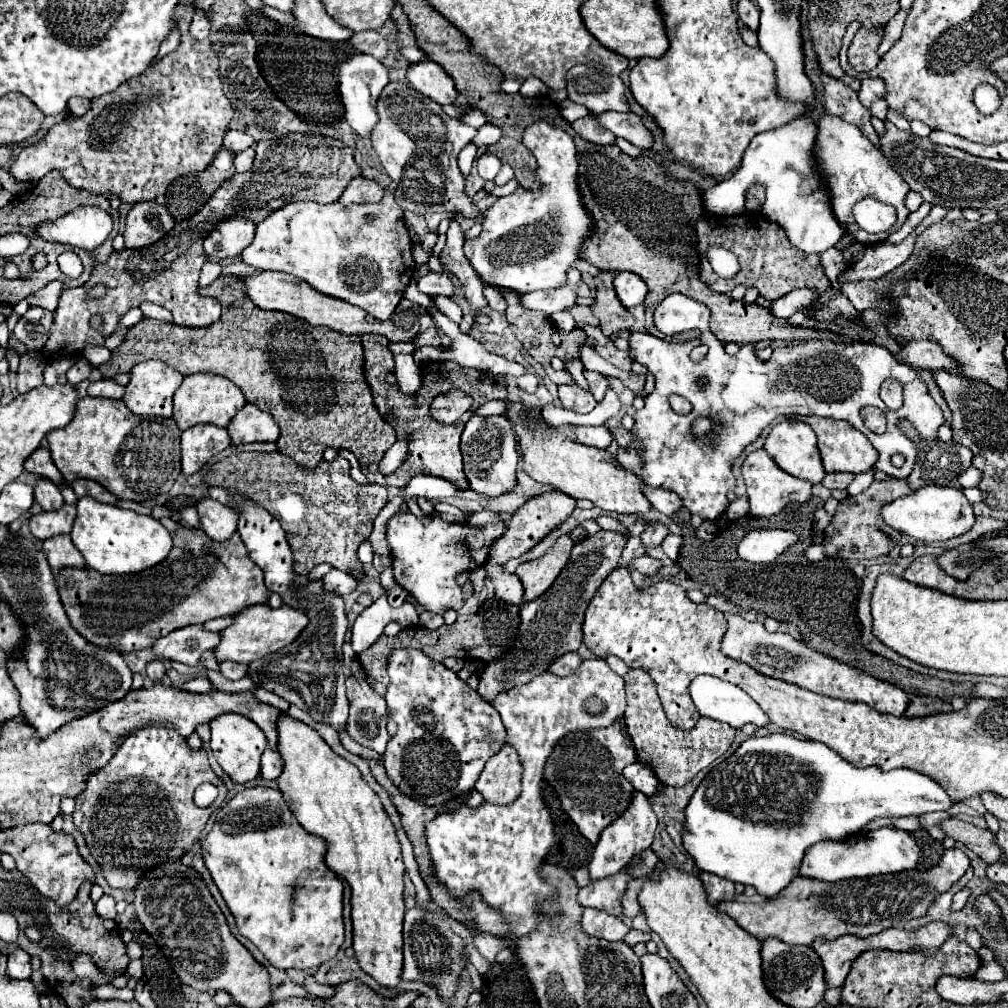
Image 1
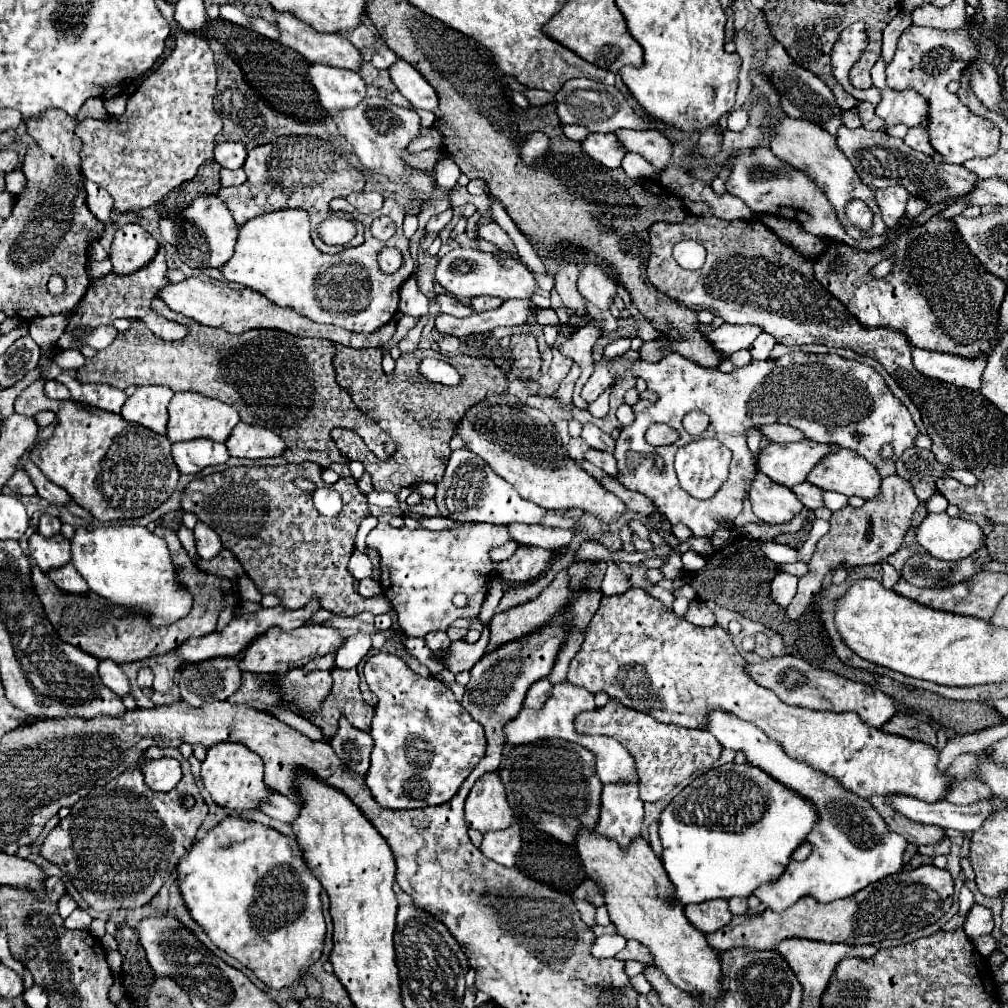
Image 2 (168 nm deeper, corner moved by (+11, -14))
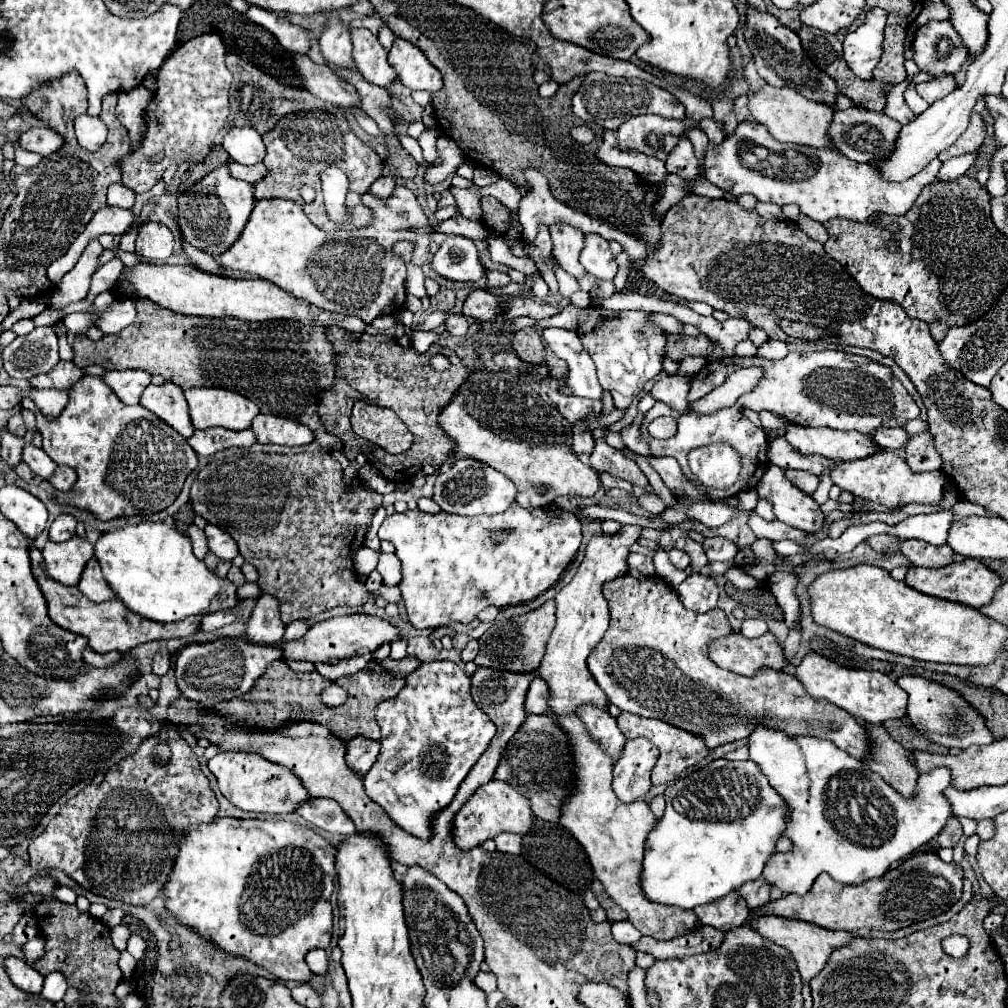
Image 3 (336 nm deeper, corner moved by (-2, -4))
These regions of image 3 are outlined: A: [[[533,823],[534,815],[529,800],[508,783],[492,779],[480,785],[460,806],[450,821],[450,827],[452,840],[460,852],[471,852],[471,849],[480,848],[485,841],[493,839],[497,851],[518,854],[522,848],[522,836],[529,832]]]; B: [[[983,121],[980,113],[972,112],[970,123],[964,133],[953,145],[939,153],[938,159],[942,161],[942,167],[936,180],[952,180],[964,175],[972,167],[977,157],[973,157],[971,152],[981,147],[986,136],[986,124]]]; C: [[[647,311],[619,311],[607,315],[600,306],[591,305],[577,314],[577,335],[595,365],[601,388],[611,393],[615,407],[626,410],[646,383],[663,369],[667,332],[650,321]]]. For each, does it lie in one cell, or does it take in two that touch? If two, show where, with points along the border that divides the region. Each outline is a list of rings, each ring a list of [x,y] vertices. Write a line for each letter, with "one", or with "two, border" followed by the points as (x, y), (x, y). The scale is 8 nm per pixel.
A: two, border (521, 836), (518, 833), (500, 832), (493, 839)
B: two, border (970, 153), (957, 155), (942, 162)
C: one

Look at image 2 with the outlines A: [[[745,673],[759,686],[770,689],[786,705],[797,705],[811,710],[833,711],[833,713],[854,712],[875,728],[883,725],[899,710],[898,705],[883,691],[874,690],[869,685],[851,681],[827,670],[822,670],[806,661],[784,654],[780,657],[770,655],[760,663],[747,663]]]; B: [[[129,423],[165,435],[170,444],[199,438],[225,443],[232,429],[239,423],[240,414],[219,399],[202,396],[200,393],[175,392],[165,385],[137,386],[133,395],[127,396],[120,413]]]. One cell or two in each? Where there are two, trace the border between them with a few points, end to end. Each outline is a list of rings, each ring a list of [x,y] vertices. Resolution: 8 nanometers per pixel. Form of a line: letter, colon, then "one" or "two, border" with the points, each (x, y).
A: one
B: two, border (175, 392), (166, 408), (168, 417), (165, 434)

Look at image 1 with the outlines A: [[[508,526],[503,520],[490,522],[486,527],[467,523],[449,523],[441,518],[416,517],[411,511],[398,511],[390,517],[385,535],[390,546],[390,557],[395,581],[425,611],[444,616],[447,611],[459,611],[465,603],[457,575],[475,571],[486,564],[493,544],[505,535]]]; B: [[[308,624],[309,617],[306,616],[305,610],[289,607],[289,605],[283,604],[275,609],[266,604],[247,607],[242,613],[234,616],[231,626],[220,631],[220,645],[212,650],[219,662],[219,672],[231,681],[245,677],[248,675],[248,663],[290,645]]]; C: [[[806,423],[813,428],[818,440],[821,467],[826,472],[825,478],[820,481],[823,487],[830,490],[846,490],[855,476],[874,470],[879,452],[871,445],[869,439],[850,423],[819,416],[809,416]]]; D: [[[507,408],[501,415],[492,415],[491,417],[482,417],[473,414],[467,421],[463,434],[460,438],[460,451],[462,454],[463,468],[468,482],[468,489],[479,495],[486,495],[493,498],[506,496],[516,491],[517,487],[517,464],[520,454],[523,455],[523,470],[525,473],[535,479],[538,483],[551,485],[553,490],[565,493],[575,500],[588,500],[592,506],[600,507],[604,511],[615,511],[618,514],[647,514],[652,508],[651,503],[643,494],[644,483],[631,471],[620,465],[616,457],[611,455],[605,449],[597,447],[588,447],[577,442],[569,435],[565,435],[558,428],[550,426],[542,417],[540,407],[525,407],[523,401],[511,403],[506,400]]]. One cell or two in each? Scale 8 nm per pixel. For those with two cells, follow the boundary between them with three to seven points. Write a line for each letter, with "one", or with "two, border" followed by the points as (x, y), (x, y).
A: one
B: two, border (219, 662), (222, 660), (232, 660), (247, 664)
C: two, border (826, 473), (844, 471), (855, 475)
D: two, border (503, 414), (510, 423), (515, 441), (518, 444)

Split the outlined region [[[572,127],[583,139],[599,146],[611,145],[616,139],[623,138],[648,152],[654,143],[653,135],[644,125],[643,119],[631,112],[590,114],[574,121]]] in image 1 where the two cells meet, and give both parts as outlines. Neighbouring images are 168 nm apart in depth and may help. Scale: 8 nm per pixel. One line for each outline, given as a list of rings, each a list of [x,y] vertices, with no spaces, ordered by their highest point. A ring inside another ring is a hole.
[[[609,111],[600,115],[594,114],[594,117],[597,117],[602,127],[614,133],[617,138],[623,138],[641,150],[646,149],[647,152],[653,147],[653,135],[639,115]]]
[[[592,114],[583,117],[583,119],[577,119],[572,123],[572,127],[583,139],[599,146],[614,144],[616,139],[618,139],[614,133],[610,133],[609,130],[602,127],[597,117]]]

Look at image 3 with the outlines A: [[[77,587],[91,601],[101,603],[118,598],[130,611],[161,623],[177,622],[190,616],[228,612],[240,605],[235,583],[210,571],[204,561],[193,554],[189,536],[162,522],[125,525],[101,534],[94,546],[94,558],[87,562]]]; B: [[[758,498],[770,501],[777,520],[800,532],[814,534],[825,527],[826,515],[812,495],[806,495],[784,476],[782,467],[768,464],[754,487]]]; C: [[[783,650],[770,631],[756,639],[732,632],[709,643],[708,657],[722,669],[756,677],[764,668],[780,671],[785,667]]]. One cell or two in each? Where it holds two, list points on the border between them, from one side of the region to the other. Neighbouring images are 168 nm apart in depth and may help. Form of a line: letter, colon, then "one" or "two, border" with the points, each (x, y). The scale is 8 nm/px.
A: two, border (94, 558), (99, 563), (99, 568), (116, 597)
B: one
C: one

